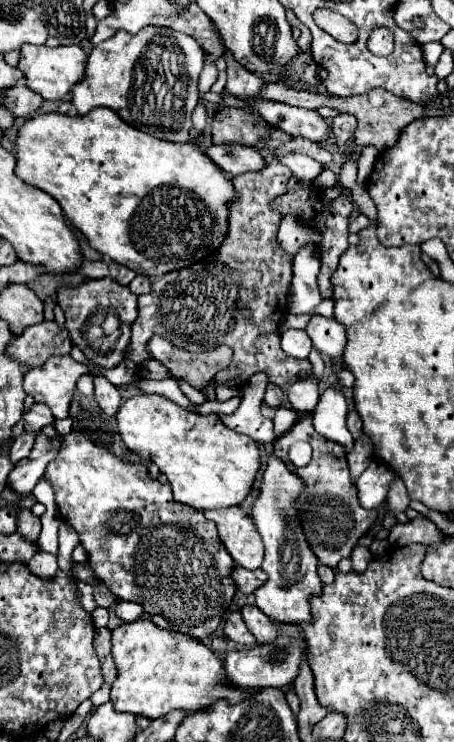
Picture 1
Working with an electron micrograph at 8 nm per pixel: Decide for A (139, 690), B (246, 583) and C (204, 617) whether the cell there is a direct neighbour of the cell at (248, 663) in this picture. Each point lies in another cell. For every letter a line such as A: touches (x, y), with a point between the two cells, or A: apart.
A: touches (229, 682)
B: apart
C: apart

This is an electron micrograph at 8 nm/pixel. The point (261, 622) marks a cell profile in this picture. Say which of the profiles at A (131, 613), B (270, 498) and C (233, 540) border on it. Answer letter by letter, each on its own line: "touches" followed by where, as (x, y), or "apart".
A: apart
B: touches (266, 614)
C: apart

